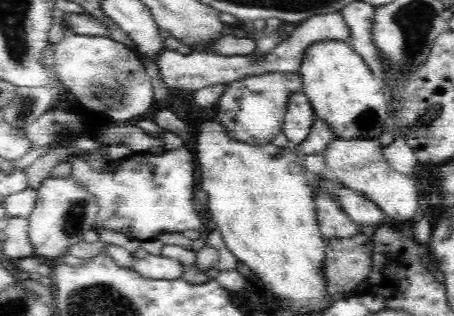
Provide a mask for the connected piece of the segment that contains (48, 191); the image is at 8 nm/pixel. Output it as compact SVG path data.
M48 177L37 190L35 209L28 219L28 236L37 258L60 261L67 252L83 240L83 234L94 229L97 219L97 200L89 193L89 189L82 188L77 181L69 177Z

